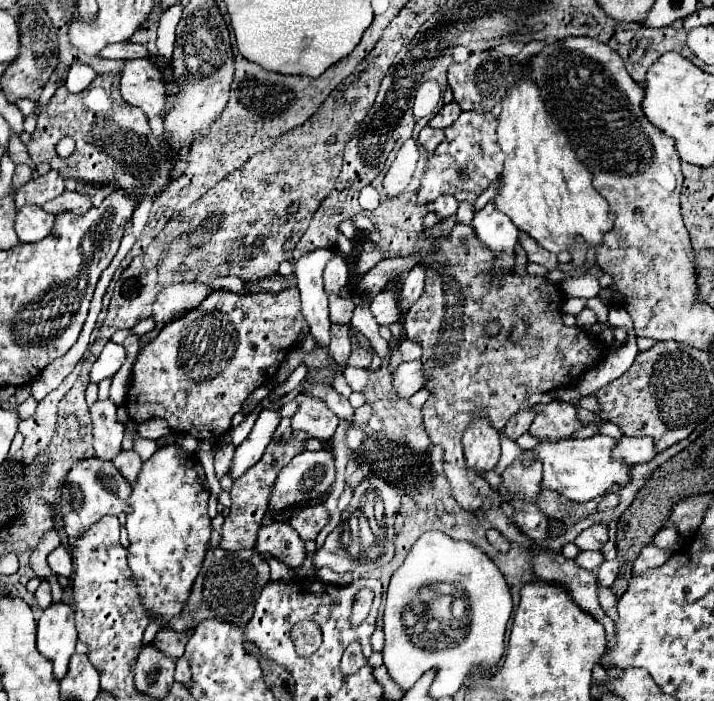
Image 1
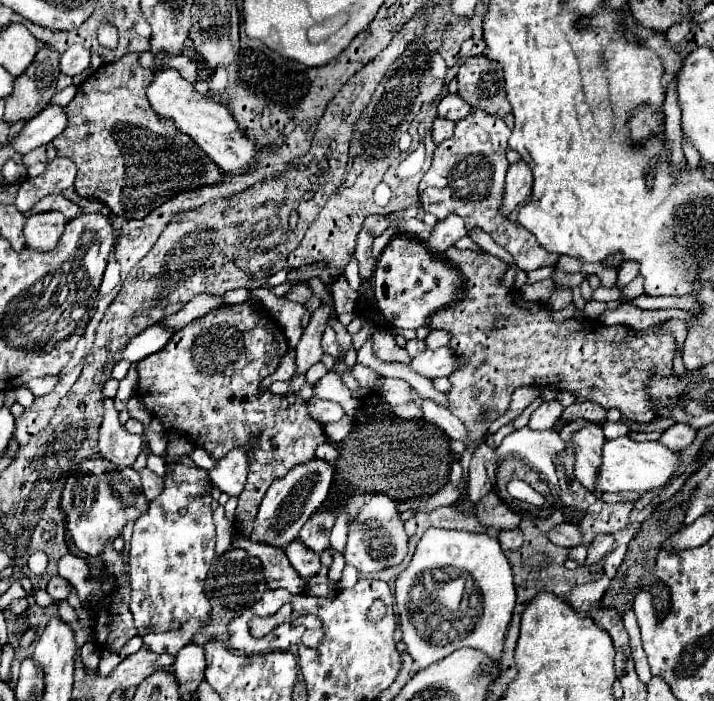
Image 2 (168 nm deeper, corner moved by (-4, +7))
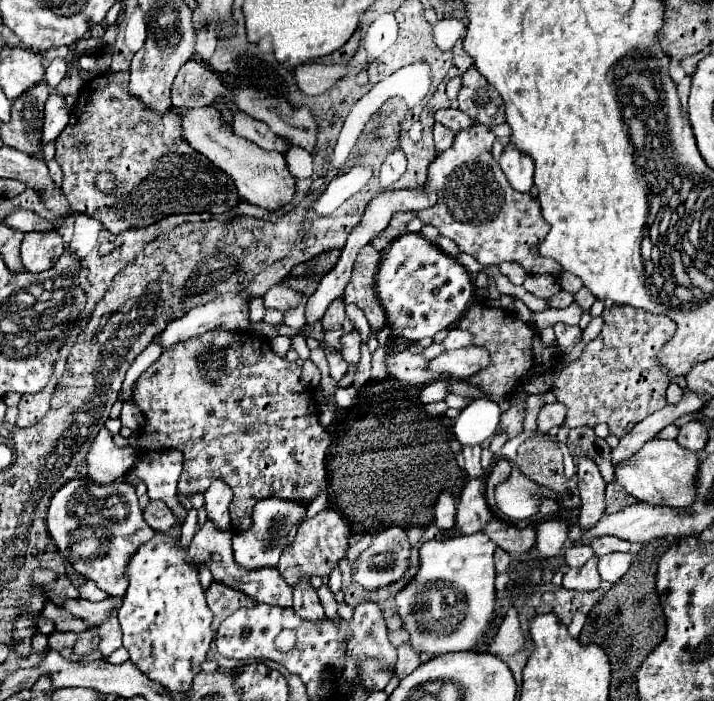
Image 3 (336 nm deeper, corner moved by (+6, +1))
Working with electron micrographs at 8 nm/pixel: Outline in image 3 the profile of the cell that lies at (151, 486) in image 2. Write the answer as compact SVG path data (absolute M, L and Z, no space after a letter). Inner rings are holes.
M149 502L143 508L143 516L145 516L145 522L153 530L169 530L175 524L175 516L169 510L169 506L165 506L165 504L163 504L163 510L161 510L161 508L157 508L157 502Z

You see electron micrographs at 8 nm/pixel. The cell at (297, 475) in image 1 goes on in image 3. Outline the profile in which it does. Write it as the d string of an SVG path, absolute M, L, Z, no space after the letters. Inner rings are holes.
M275 496L259 500L253 508L251 528L245 532L239 532L239 536L233 536L233 552L235 552L237 564L241 564L247 570L263 568L263 566L277 566L279 556L283 548L287 546L289 530L297 526L299 522L303 522L305 516L307 516L307 506L297 504L295 500L277 500Z

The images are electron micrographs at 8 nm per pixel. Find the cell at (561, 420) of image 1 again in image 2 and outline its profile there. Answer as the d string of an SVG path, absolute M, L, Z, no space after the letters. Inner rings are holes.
M587 424L583 430L573 434L573 448L575 448L575 476L577 480L589 490L595 490L595 480L601 468L601 448L605 444L605 436L599 424Z

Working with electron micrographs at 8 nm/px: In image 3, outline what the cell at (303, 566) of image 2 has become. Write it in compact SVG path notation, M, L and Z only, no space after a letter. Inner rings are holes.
M301 580L301 584L293 584L293 608L301 618L321 620L325 616L317 598L317 590L311 586L309 580Z

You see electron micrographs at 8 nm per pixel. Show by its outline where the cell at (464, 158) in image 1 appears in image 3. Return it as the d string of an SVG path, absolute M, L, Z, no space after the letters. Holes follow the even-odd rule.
M479 122L457 132L453 148L439 152L429 164L425 192L437 192L437 204L415 214L483 266L511 260L521 264L527 274L559 274L561 266L555 260L539 256L539 244L549 232L539 202L509 186L499 162L491 156L495 140L491 128Z

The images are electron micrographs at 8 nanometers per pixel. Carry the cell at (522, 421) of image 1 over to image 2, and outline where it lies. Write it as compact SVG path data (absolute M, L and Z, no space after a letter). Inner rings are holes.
M551 400L551 402L543 402L531 416L529 420L529 428L531 430L549 430L553 428L559 418L563 414L563 406L557 402L557 400Z

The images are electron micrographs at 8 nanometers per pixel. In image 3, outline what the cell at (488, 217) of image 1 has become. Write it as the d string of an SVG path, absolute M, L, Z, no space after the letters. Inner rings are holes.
M511 144L505 146L505 152L499 160L509 184L517 192L529 192L533 186L533 160L523 152L515 150Z

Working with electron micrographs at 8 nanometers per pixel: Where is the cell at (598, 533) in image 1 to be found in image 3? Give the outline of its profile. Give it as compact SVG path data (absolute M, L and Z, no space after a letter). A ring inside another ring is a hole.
M595 554L593 560L587 560L581 568L569 568L567 574L563 576L563 586L573 588L573 590L595 590L601 584L601 578L597 574L597 560L599 556Z

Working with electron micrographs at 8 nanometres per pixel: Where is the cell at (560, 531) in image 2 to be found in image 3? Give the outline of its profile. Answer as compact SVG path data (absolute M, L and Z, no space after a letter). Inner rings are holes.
M573 544L565 546L565 562L573 568L583 566L591 556L593 556L591 546L573 546Z

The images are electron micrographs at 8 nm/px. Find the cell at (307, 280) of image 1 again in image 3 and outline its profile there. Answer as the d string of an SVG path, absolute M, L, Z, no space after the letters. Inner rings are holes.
M323 346L323 350L325 350L327 362L329 362L329 368L331 368L331 378L333 380L341 380L343 374L347 372L347 362L343 360L343 356L337 350L329 350L325 346Z

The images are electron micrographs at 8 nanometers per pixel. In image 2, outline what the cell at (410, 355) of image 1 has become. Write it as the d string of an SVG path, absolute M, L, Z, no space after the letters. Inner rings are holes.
M433 330L425 342L429 348L441 348L441 346L447 346L449 340L451 340L451 334L447 330Z

